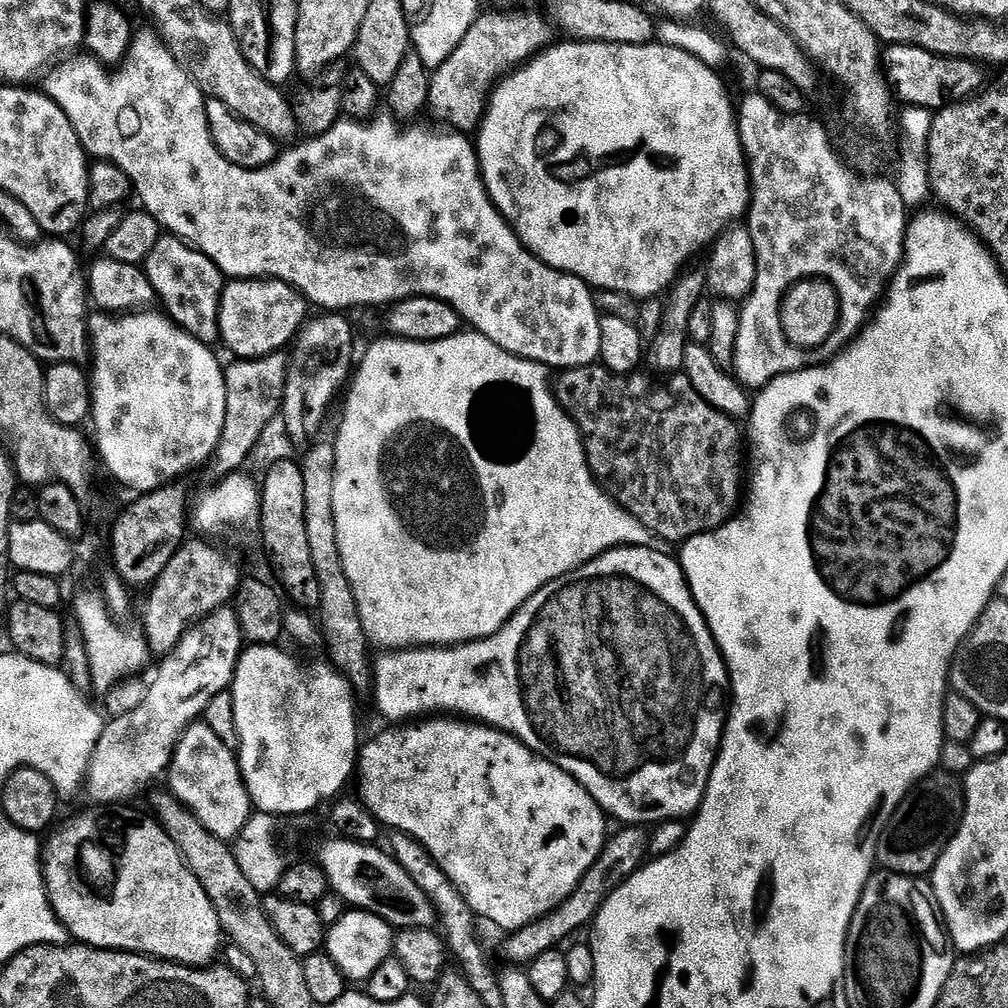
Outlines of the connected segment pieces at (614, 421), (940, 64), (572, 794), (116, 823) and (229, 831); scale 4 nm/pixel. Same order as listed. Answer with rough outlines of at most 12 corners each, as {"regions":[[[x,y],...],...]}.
{"regions":[[[683,374],[555,377],[601,488],[680,546],[733,519],[742,428]],[[909,44],[882,62],[903,105],[932,112],[986,82],[973,60],[945,59]],[[388,726],[359,799],[504,930],[562,903],[604,809],[511,732]],[[155,819],[42,844],[73,941],[211,965],[220,919]],[[205,722],[177,741],[168,790],[225,842],[252,816],[239,759]]]}

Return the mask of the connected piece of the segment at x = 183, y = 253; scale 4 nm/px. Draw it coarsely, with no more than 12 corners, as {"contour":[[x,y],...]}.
{"contour":[[161,235],[142,267],[168,319],[220,340],[220,267]]}

